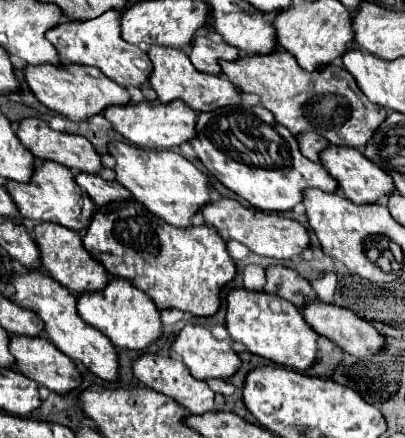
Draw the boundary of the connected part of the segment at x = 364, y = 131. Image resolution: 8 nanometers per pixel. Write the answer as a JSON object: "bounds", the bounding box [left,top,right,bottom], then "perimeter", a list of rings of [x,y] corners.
{"bounds":[219,49,387,149],"perimeter":[[[275,49],[271,55],[245,55],[235,61],[219,61],[229,81],[243,93],[255,93],[261,105],[267,107],[277,123],[285,125],[293,135],[303,131],[319,131],[333,145],[363,149],[375,127],[387,117],[387,111],[371,103],[359,91],[355,79],[335,63],[321,65],[317,71],[303,71],[289,51]]]}

